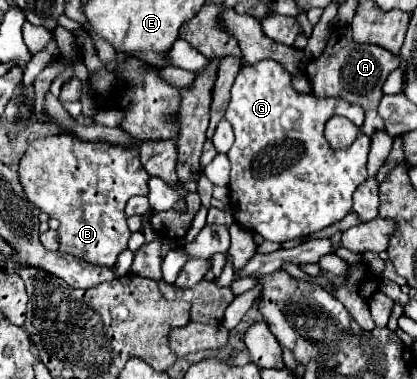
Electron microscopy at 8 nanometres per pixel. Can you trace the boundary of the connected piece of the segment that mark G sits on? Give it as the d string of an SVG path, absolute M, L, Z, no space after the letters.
M262 60L252 66L244 64L232 86L232 100L226 110L226 120L232 124L236 136L234 146L228 150L232 168L228 182L230 212L242 228L260 234L264 240L288 242L298 236L320 232L352 210L352 194L368 178L366 160L370 138L358 132L348 148L332 148L324 136L324 124L332 116L346 116L358 128L364 124L364 110L358 104L350 104L344 98L316 98L296 92L282 64L274 64L274 60Z

